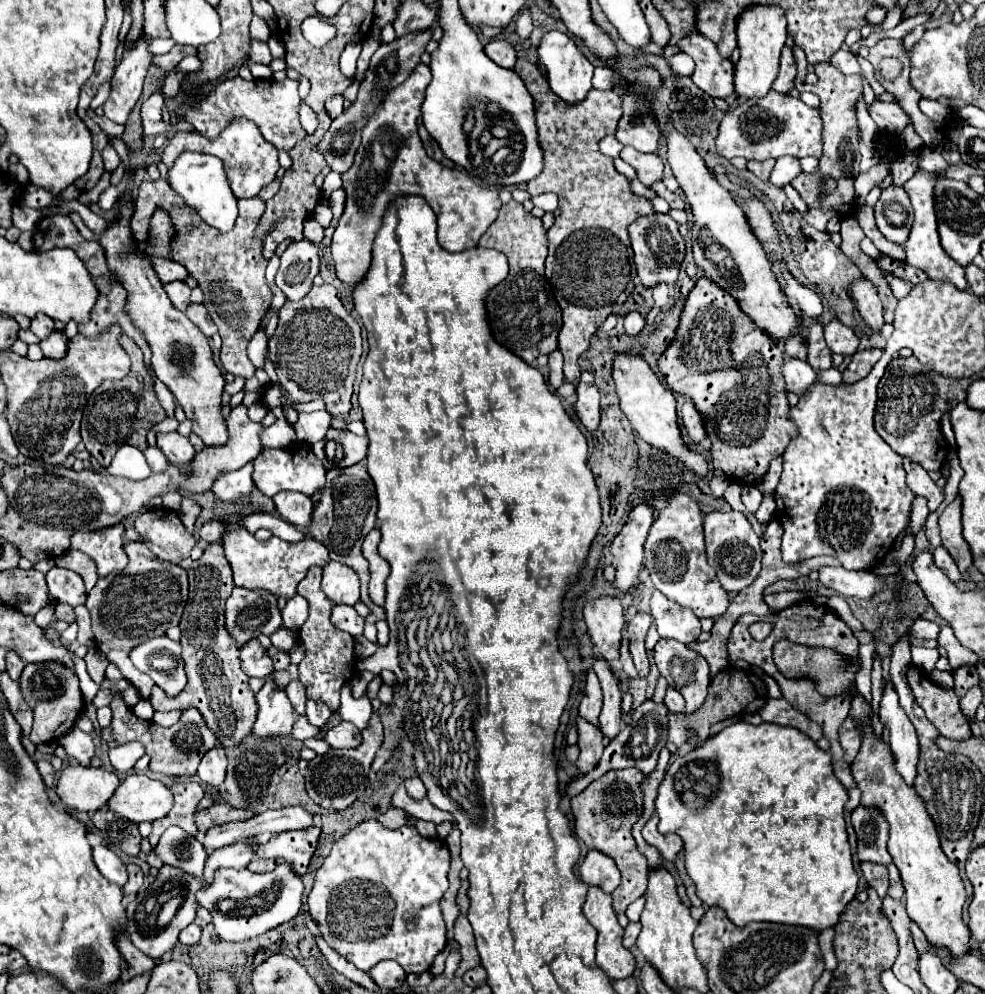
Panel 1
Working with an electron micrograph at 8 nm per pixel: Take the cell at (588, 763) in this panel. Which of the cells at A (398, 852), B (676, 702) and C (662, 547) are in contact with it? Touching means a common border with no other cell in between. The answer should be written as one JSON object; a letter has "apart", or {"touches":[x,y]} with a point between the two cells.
{"A":"apart","B":"apart","C":"apart"}

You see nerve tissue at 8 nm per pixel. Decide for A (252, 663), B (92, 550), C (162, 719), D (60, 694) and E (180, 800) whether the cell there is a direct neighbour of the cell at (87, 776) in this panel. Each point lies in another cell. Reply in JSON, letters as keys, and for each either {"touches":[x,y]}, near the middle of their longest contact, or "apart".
{"A":"apart","B":"apart","C":"apart","D":"apart","E":"apart"}

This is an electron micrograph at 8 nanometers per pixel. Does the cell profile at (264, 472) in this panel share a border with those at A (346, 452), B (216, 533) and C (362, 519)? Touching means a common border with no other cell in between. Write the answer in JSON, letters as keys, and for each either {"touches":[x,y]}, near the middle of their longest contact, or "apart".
{"A":{"touches":[317,457]},"B":"apart","C":{"touches":[323,486]}}

